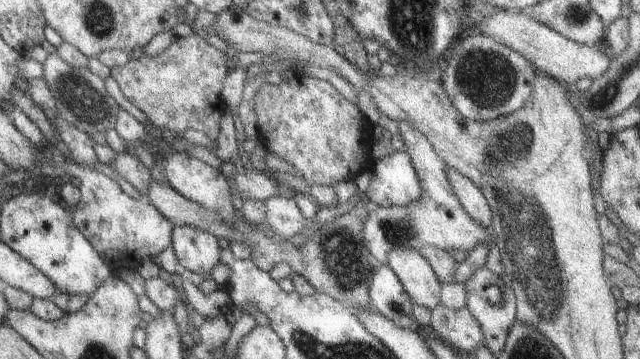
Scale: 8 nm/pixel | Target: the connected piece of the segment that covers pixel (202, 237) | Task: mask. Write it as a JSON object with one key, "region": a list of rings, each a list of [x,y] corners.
{"region":[[[174,225],[171,248],[181,270],[204,275],[220,263],[218,239],[194,226]]]}

